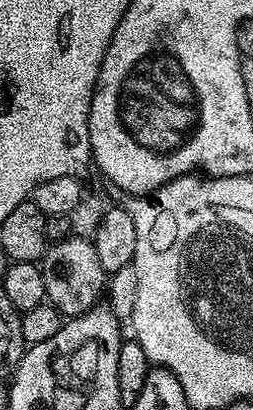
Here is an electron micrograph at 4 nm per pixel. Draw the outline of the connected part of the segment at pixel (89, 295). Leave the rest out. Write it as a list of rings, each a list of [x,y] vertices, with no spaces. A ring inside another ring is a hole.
[[[71,236],[53,243],[42,255],[40,265],[44,276],[46,302],[54,306],[62,316],[72,319],[99,305],[108,282],[108,275],[104,268],[100,268],[96,248],[89,237]]]

